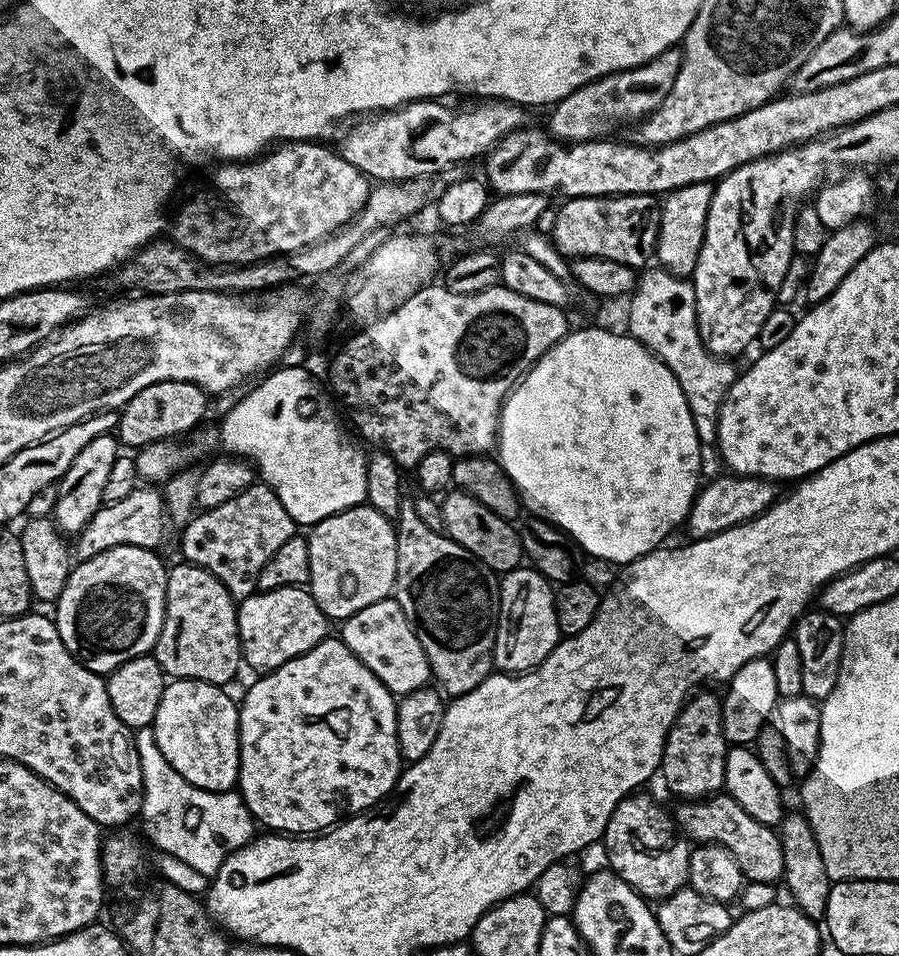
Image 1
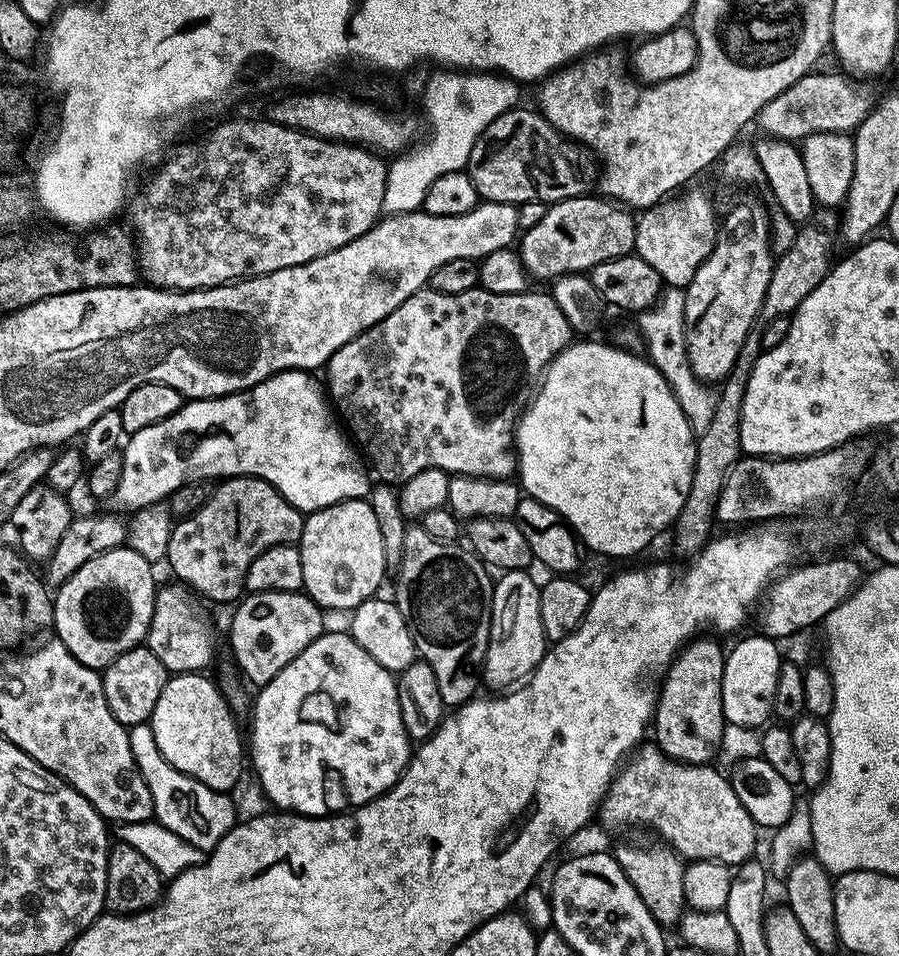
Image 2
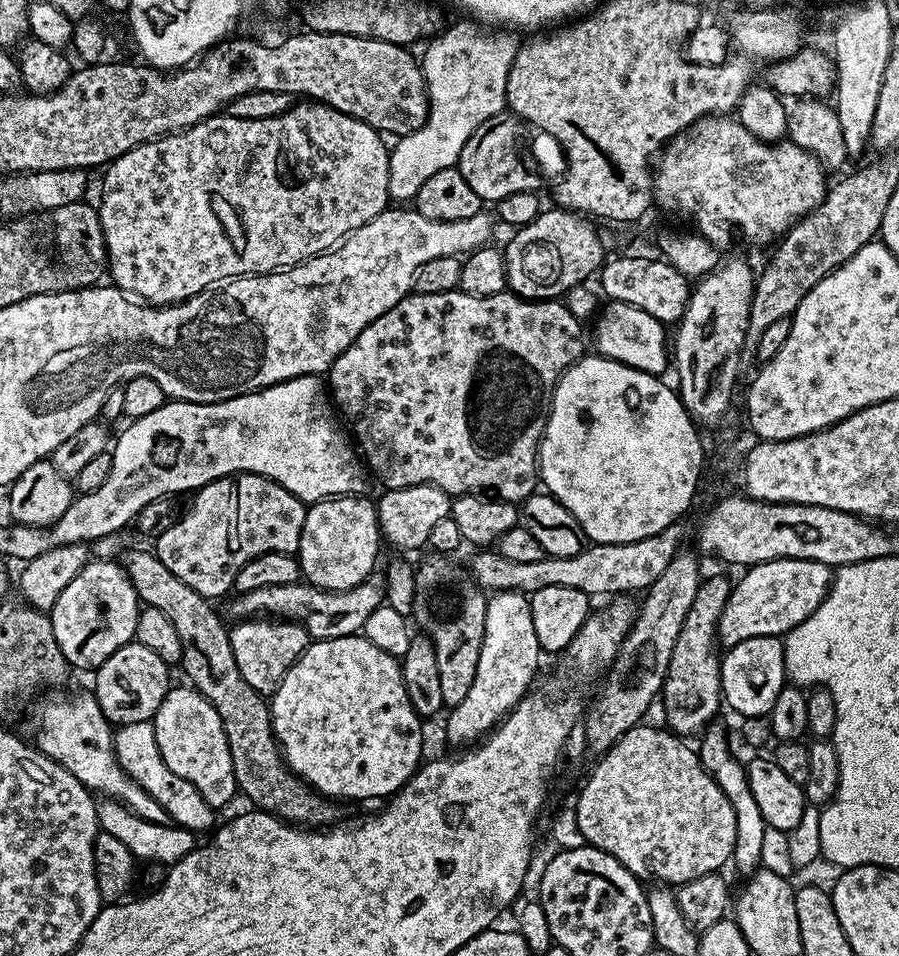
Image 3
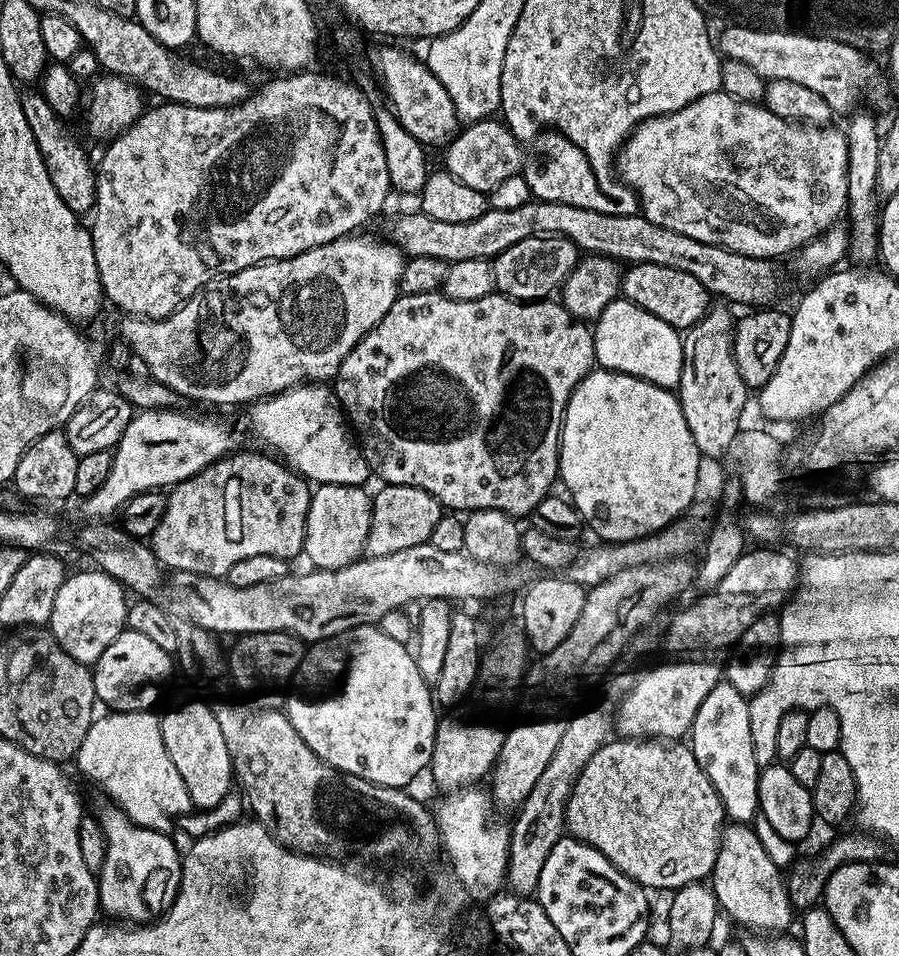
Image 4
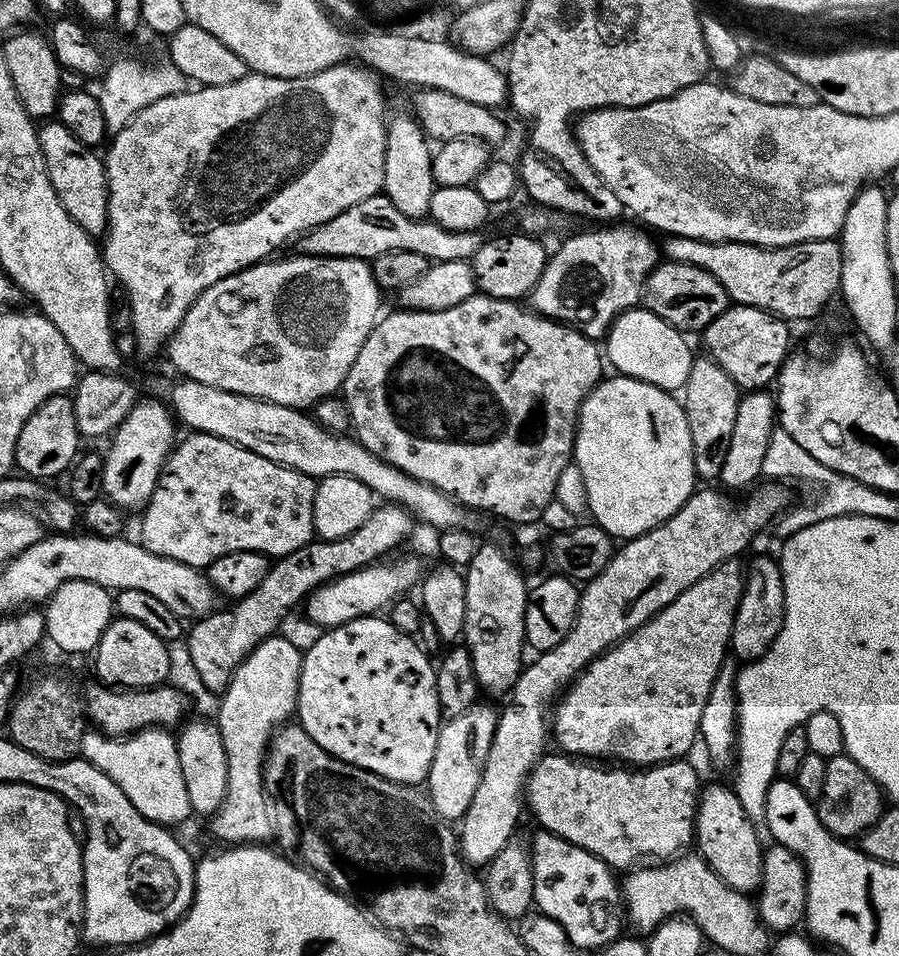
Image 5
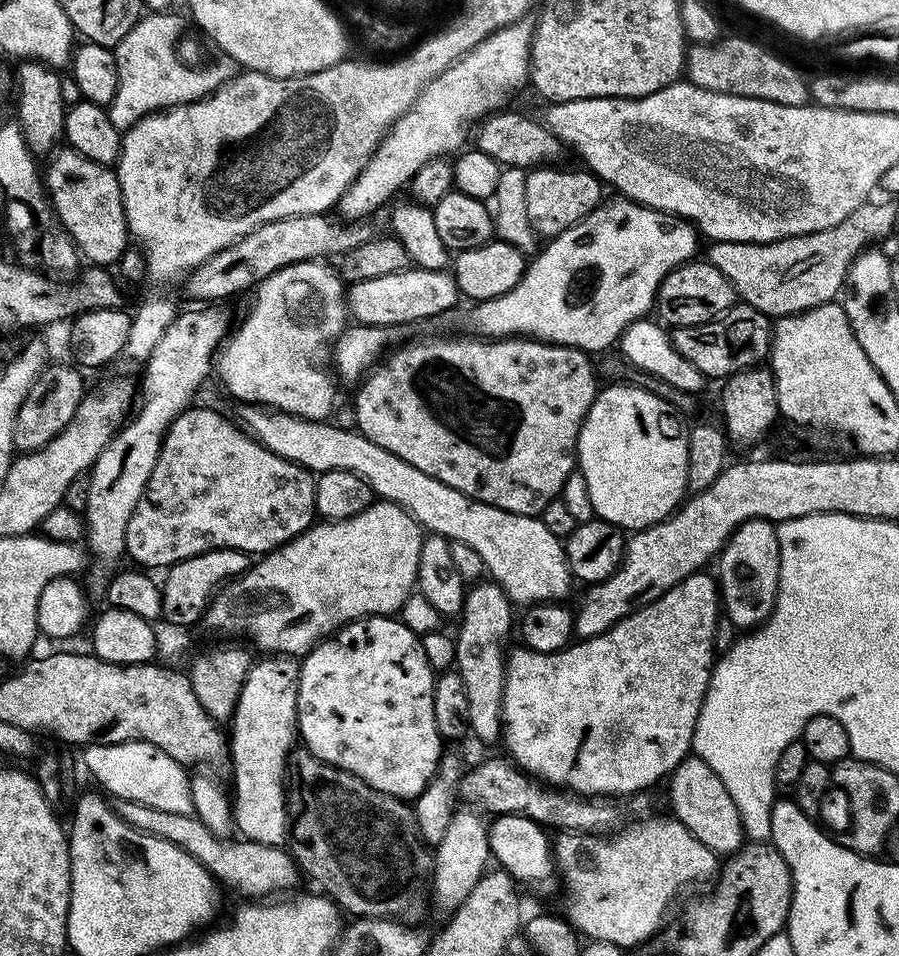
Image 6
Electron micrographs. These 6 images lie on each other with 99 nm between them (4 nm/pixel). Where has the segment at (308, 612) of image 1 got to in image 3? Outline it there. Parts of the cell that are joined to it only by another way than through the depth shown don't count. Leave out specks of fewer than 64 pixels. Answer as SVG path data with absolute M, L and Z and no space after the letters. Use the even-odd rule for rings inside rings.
M244 618L231 625L228 633L234 646L234 662L250 686L261 694L276 691L280 680L294 666L294 662L308 649L310 637L303 624L279 618Z

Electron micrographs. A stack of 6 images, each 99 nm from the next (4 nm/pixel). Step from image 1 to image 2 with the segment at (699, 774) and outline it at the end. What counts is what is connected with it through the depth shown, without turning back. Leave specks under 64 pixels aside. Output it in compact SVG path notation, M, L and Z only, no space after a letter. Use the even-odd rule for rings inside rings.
M693 638L676 653L658 688L654 713L655 747L679 764L711 765L717 759L726 725L722 706L725 649L716 640Z

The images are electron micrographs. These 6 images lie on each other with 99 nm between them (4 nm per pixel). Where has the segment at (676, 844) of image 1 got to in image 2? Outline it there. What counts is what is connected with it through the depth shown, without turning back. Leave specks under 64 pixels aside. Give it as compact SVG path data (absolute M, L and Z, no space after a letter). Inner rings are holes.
M644 834L641 840L632 840L629 844L620 844L614 849L618 866L630 878L630 886L638 890L638 898L642 898L642 906L650 910L650 914L662 926L679 925L686 911L684 899L686 890L682 890L682 878L686 867L685 861L678 853L665 844L663 840L652 834Z

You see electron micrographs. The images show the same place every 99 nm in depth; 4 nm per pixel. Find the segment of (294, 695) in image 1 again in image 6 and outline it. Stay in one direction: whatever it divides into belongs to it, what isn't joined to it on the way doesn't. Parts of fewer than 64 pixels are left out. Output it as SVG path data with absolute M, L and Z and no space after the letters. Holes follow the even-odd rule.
M366 616L321 640L300 666L298 736L303 747L327 764L362 778L374 790L411 801L428 789L442 759L442 737L434 722L434 673L426 662L421 637L399 618Z

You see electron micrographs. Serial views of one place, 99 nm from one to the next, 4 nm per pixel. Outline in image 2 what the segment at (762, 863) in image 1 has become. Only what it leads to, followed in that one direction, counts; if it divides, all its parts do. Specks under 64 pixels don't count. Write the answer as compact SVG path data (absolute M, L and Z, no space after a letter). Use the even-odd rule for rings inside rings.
M655 746L637 748L631 753L627 763L617 771L612 785L604 796L604 801L599 806L598 820L601 820L612 832L620 832L631 824L641 824L644 830L658 834L659 839L669 844L688 862L716 860L719 864L739 866L757 855L758 826L750 818L750 814L746 814L746 806L742 806L738 794L732 789L731 779L716 766L679 764L676 760L669 760L662 749Z

